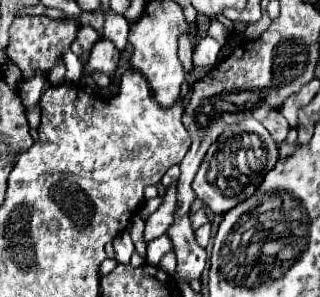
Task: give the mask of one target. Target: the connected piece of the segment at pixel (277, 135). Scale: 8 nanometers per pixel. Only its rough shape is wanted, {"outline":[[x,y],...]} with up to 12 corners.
{"outline":[[279,110],[265,120],[277,144],[285,140],[289,124]]}

